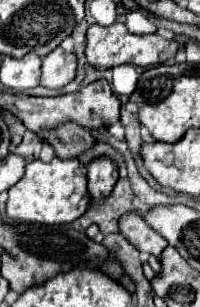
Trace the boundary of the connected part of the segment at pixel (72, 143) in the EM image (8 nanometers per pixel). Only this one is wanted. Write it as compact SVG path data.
M65 123L57 127L57 131L47 131L45 141L55 147L59 159L77 159L81 153L85 153L97 143L91 131L75 123Z

